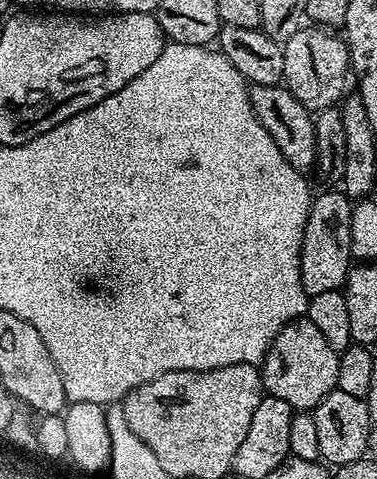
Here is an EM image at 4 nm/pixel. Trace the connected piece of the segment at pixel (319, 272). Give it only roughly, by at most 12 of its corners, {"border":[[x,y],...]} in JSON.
{"border":[[345,190],[310,200],[300,249],[306,294],[345,288],[352,209]]}

